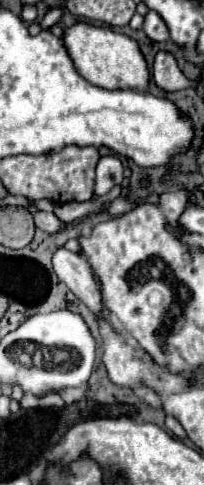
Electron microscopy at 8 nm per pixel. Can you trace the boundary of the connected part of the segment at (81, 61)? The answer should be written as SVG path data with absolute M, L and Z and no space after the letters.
M73 23L63 33L63 45L81 77L103 89L147 89L149 69L139 45L127 35L89 23Z

